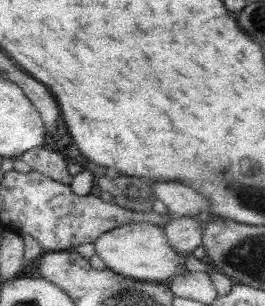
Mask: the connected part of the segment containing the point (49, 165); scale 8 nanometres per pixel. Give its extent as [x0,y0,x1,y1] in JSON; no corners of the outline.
[17,146,74,186]

